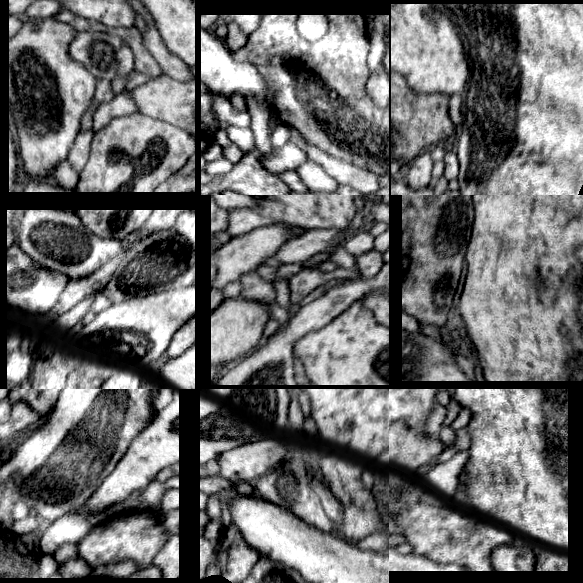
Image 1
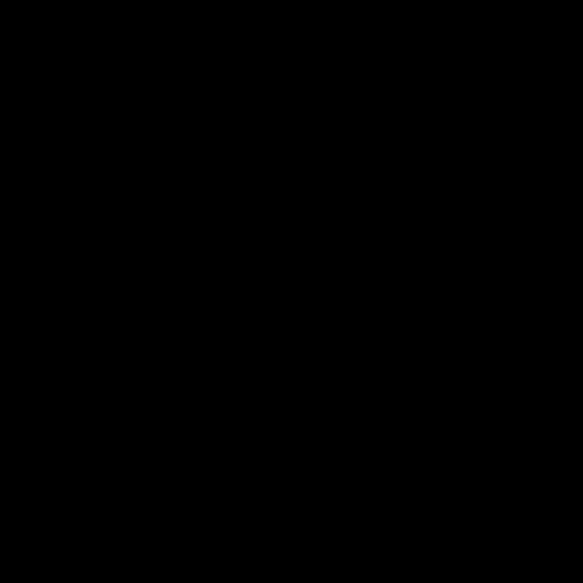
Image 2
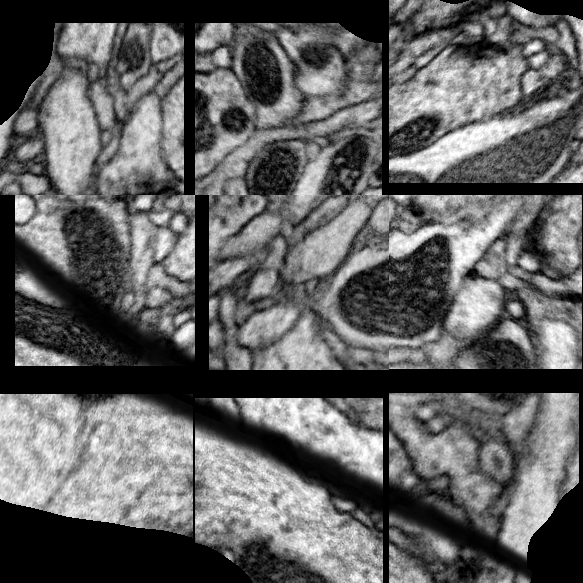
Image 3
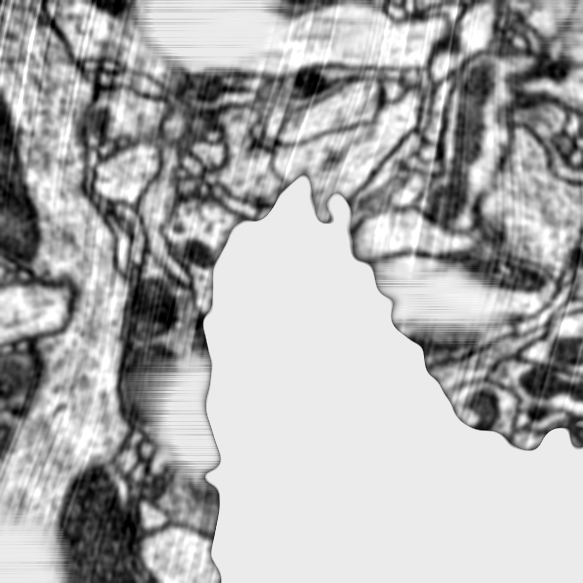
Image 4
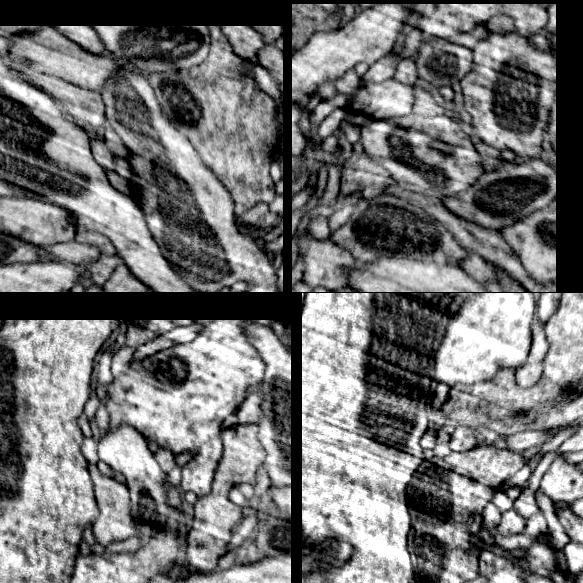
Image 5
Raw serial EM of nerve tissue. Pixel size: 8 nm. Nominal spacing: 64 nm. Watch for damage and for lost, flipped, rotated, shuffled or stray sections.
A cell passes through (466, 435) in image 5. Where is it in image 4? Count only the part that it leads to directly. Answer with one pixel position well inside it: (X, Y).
(163, 458)

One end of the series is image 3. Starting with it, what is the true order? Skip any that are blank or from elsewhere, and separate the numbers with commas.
3, 1, 5, 4

